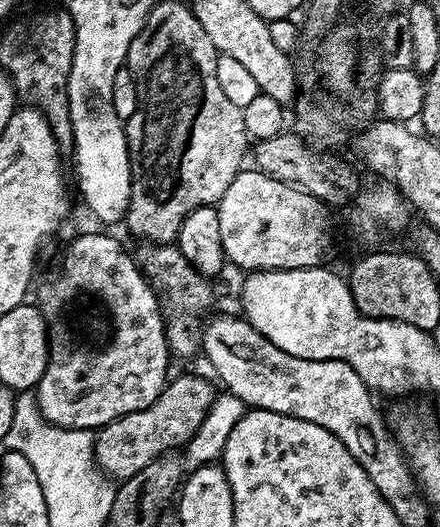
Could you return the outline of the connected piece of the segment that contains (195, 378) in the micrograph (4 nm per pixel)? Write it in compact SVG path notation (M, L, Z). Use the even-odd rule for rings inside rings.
M180 375L174 379L146 409L126 413L121 419L99 428L95 436L96 461L105 475L116 481L132 478L160 455L183 448L195 435L208 416L214 390L200 375Z

